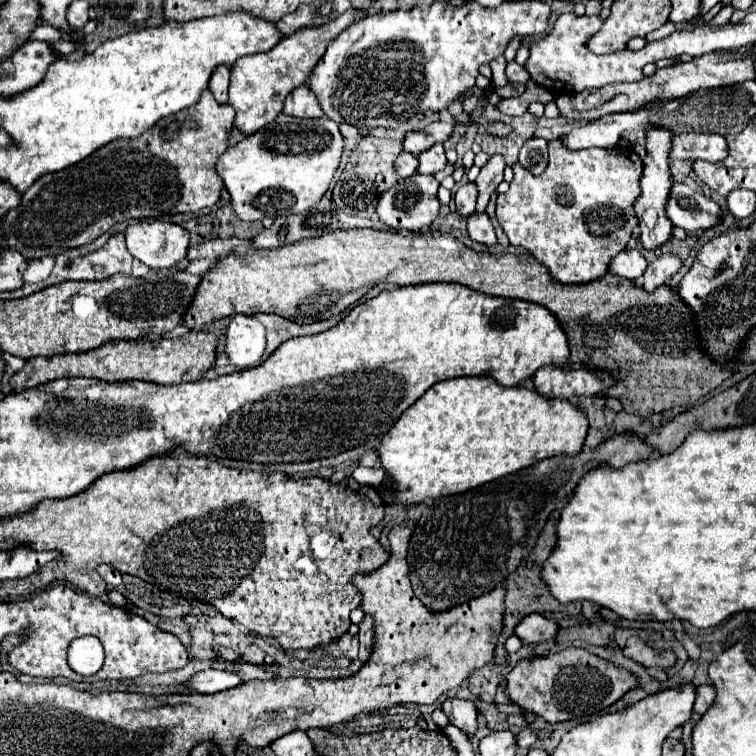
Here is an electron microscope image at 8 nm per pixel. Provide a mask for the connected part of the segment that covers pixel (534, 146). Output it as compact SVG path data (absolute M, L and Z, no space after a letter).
M531 137L523 145L519 153L519 163L521 167L529 169L533 175L541 175L547 167L547 141L541 137Z

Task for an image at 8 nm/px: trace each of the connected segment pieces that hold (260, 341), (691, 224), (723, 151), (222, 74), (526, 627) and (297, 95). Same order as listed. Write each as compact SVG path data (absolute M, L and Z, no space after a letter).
M233 315L225 329L225 355L239 369L257 367L265 351L265 327L249 315Z
M673 183L673 193L667 205L669 219L687 233L715 229L721 225L721 207L703 193L697 193L685 183Z
M681 133L671 139L671 159L705 159L723 161L727 157L727 141L721 135Z
M221 65L215 69L211 81L209 81L209 91L219 103L227 103L227 87L229 87L229 67Z
M533 613L517 625L515 635L523 643L531 645L531 643L543 643L547 639L553 639L557 635L557 631L559 631L559 625L555 621L539 615L539 613Z
M301 85L293 93L289 93L289 97L285 99L283 113L293 117L305 117L305 119L319 119L323 115L317 97L307 85Z

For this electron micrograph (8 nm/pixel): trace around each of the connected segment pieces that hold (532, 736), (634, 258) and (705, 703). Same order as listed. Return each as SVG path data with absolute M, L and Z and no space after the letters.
M525 727L525 729L517 735L517 741L519 741L519 747L531 747L531 745L537 741L537 733L535 733L531 727Z
M623 249L609 263L609 273L617 275L617 277L623 277L623 279L635 281L643 275L645 267L647 267L647 261L637 249Z
M699 685L697 687L697 691L695 691L695 707L693 707L693 711L697 711L699 715L703 715L709 707L711 707L711 703L715 701L715 689L713 689L713 685Z

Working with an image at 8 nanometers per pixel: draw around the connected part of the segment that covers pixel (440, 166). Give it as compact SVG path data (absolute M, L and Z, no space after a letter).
M433 145L433 149L427 149L419 155L419 173L423 175L435 175L439 171L443 171L447 165L447 159L445 159L445 151L443 151L443 145Z

